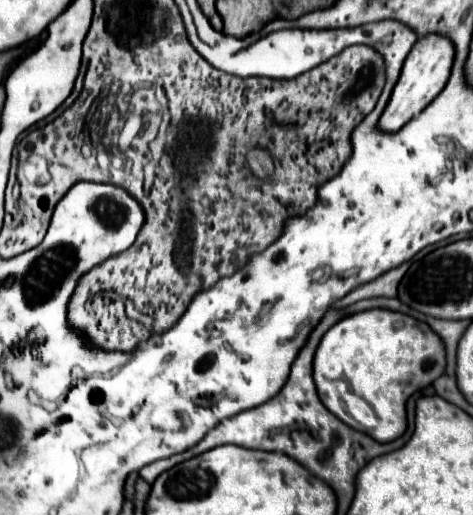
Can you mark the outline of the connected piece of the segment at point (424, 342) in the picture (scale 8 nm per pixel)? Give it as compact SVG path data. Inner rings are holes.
M384 308L364 310L342 318L324 334L314 356L314 382L324 406L342 422L346 422L354 430L370 434L378 442L396 440L406 432L406 400L414 392L430 386L444 374L444 370L446 352L438 334L434 334L434 330L430 330L426 322Z

